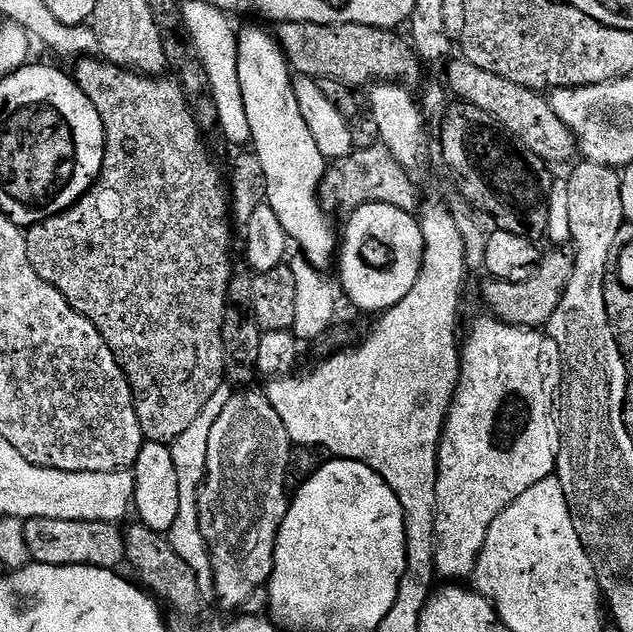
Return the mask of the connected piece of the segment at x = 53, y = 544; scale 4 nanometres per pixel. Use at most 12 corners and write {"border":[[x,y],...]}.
{"border":[[28,518],[24,540],[49,566],[123,565],[121,525]]}

